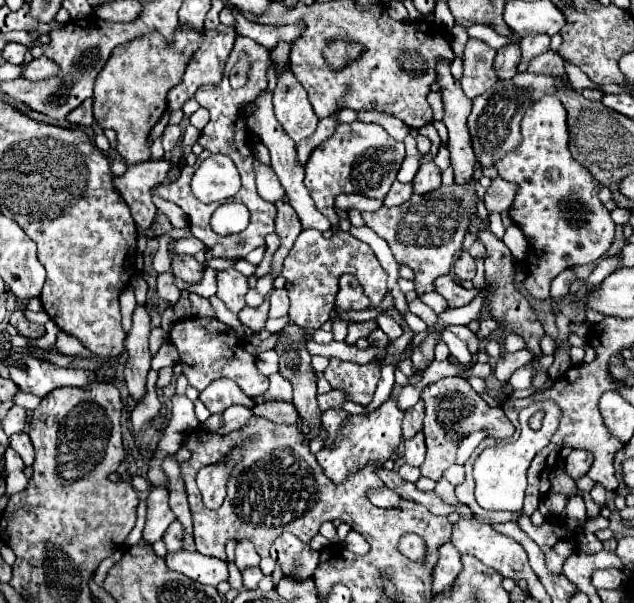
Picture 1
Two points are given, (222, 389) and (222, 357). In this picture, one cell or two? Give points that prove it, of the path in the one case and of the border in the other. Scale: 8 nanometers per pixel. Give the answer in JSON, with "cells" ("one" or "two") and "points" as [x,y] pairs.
{"cells":"two","points":[[201,392],[214,381],[226,378],[236,382],[248,397],[253,398]]}

